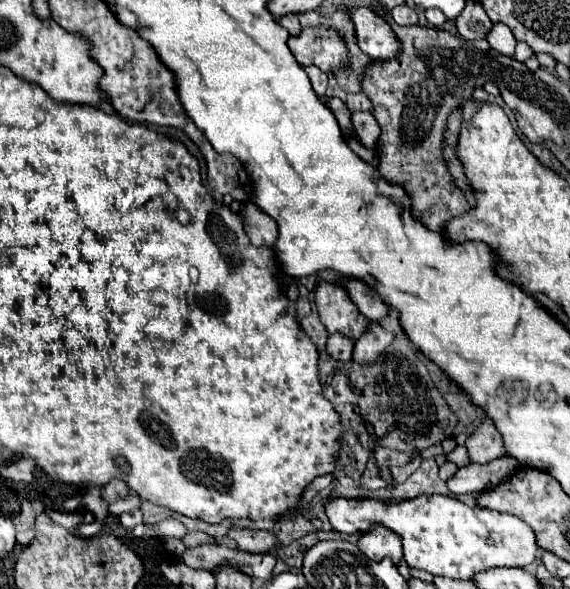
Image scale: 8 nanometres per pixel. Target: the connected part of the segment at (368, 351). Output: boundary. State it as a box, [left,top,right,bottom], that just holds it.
[352,323,394,365]

